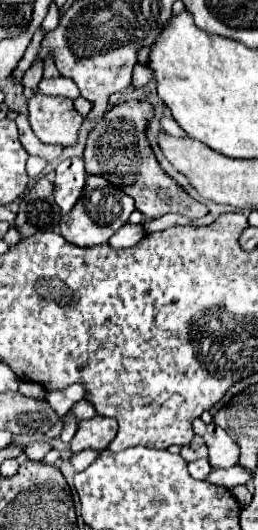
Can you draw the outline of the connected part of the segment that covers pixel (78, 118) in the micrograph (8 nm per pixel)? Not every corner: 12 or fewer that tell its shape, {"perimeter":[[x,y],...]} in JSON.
{"perimeter":[[32,95],[42,143],[70,147],[84,117],[66,97]]}

